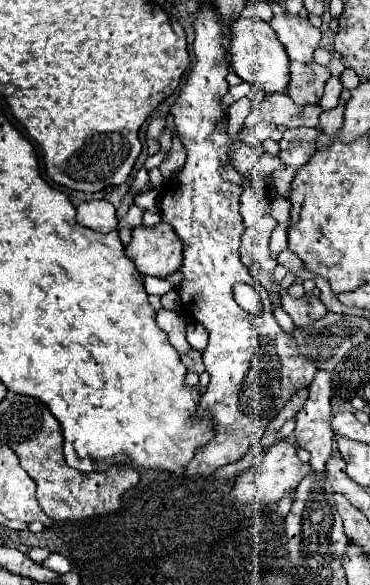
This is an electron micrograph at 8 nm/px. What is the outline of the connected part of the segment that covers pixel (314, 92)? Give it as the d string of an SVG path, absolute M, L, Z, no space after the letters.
M290 62L290 82L286 96L290 96L298 106L314 104L324 92L324 84L330 78L330 70L320 64L310 64L308 70L300 70L298 62Z

